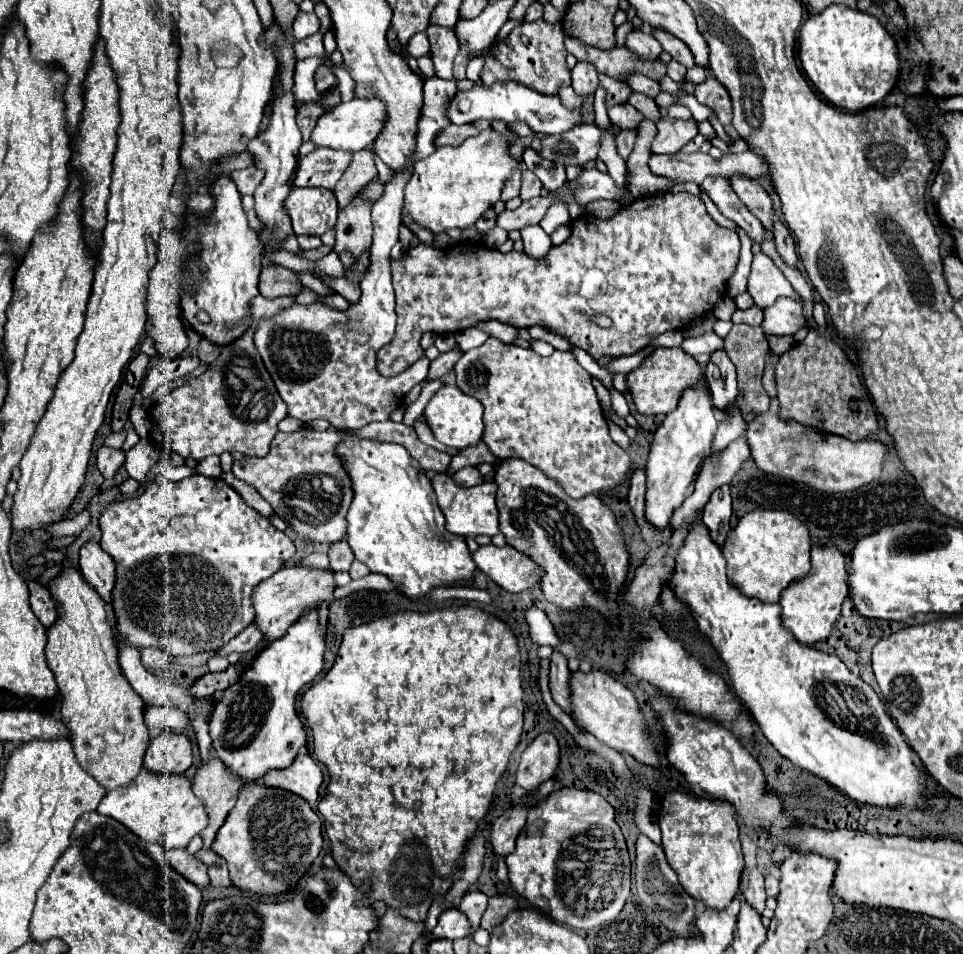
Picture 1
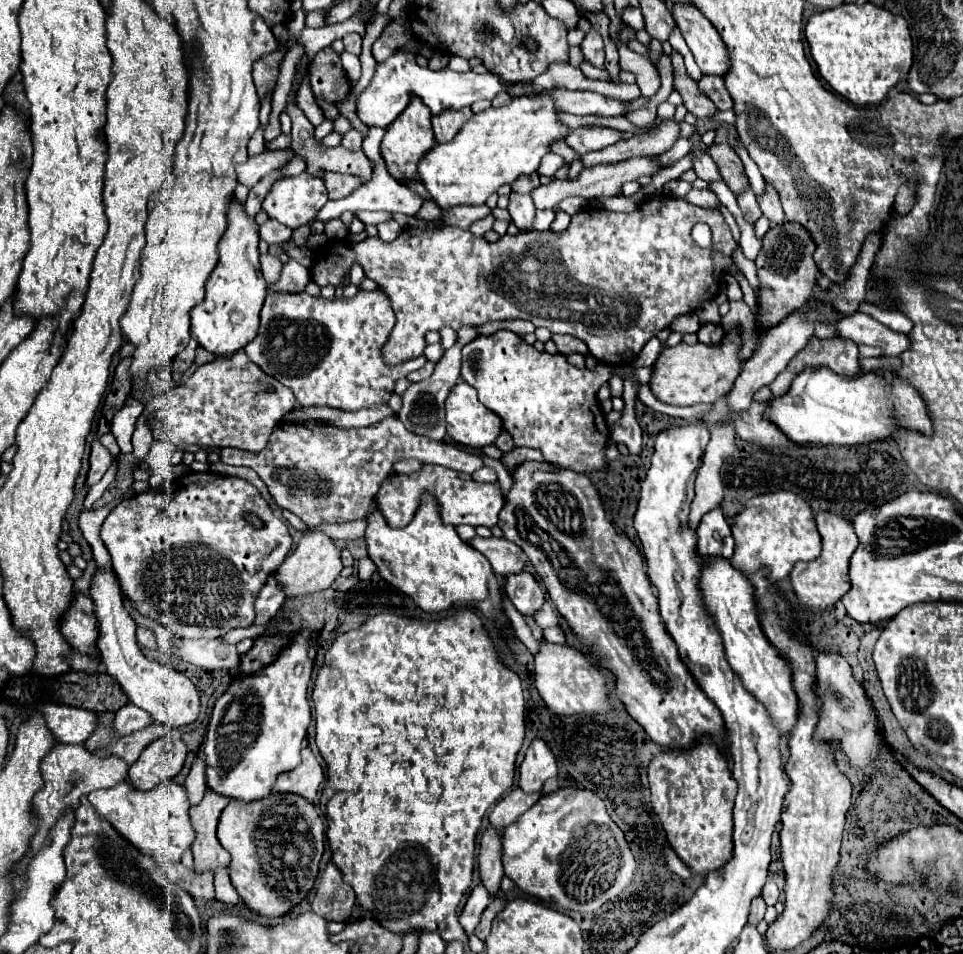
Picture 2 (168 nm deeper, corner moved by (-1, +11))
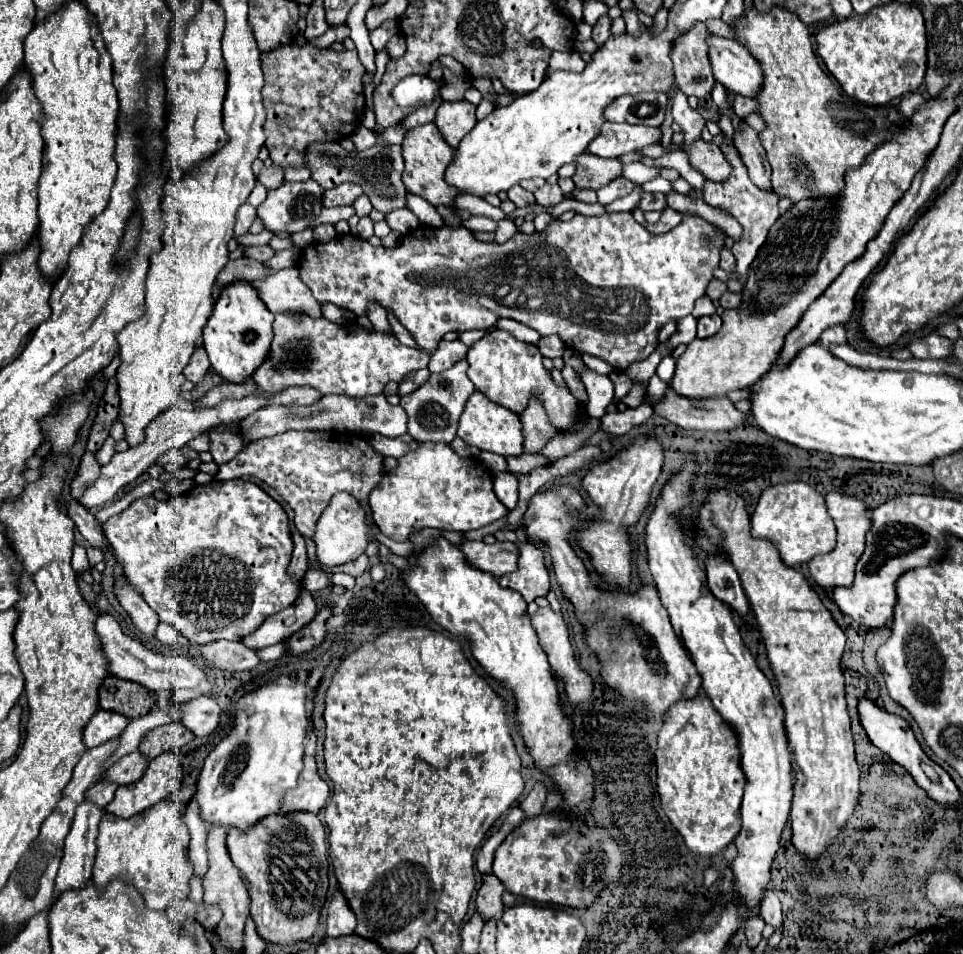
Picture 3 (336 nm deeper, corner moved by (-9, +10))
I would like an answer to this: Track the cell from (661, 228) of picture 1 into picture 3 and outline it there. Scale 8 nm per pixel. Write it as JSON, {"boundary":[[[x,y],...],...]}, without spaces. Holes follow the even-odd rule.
{"boundary":[[[616,212],[616,214],[602,214],[602,216],[582,216],[582,214],[576,214],[570,222],[560,222],[560,220],[554,220],[552,224],[548,224],[542,232],[534,232],[534,234],[524,234],[524,232],[516,232],[514,238],[510,238],[508,242],[504,244],[498,244],[498,242],[480,242],[474,238],[474,234],[464,228],[464,226],[458,226],[458,228],[452,228],[452,226],[418,226],[416,230],[408,232],[402,242],[394,248],[384,248],[384,246],[370,246],[366,240],[358,238],[358,236],[352,236],[352,234],[346,234],[346,236],[338,236],[326,244],[320,244],[320,242],[312,242],[310,246],[304,248],[304,254],[300,256],[300,262],[298,262],[298,268],[300,268],[300,278],[308,284],[308,288],[312,290],[314,298],[322,304],[322,302],[332,302],[340,308],[346,308],[350,312],[354,312],[356,316],[362,316],[364,314],[364,308],[366,308],[366,302],[370,300],[376,300],[380,302],[386,310],[392,310],[400,324],[412,334],[412,338],[416,340],[418,348],[424,350],[426,354],[434,354],[434,350],[438,348],[438,342],[442,340],[442,336],[446,332],[466,332],[466,330],[484,330],[488,326],[492,326],[496,320],[500,318],[512,318],[512,320],[518,320],[534,330],[540,332],[540,336],[548,336],[548,334],[558,334],[564,344],[568,348],[574,348],[578,350],[580,354],[592,354],[592,356],[598,356],[602,358],[604,362],[608,362],[612,368],[616,370],[624,370],[628,364],[632,362],[638,362],[638,360],[644,360],[652,354],[652,350],[656,350],[658,346],[658,332],[660,328],[670,322],[670,320],[680,320],[684,316],[688,316],[692,310],[694,310],[694,302],[698,298],[702,298],[706,294],[706,288],[714,276],[714,270],[718,268],[718,262],[720,262],[720,252],[724,248],[724,242],[726,242],[726,232],[712,226],[710,222],[706,222],[704,218],[700,216],[684,216],[682,222],[672,228],[670,232],[664,232],[664,234],[652,234],[648,232],[642,224],[638,224],[630,212]]]}

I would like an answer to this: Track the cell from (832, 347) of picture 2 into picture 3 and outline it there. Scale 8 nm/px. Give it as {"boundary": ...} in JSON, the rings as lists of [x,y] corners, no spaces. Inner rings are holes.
{"boundary":[[[834,326],[834,328],[830,328],[830,330],[824,330],[824,334],[820,336],[818,342],[820,342],[826,350],[830,350],[832,344],[848,344],[844,326]]]}

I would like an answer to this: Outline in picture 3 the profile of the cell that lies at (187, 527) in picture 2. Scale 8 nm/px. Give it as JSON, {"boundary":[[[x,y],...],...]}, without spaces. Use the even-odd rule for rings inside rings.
{"boundary":[[[230,480],[230,482],[208,482],[204,486],[196,486],[194,490],[190,490],[188,494],[184,496],[172,496],[168,500],[156,500],[154,496],[144,496],[144,498],[138,498],[134,500],[124,512],[112,516],[110,520],[106,520],[102,524],[102,530],[104,530],[104,536],[116,556],[116,562],[122,564],[124,568],[124,576],[128,578],[130,586],[134,590],[138,590],[138,594],[146,600],[146,604],[160,616],[162,622],[170,624],[172,628],[176,628],[180,634],[184,634],[188,640],[196,642],[196,644],[208,644],[212,640],[240,640],[248,634],[252,634],[254,630],[258,630],[258,626],[272,614],[288,608],[298,592],[300,592],[300,582],[296,584],[292,578],[286,576],[286,568],[288,568],[288,562],[290,562],[290,554],[292,554],[292,534],[290,534],[290,526],[288,526],[288,516],[286,512],[282,510],[282,506],[272,500],[260,486],[256,486],[254,482],[250,480]],[[222,562],[238,562],[234,564],[236,568],[234,570],[226,570],[222,566]]]}

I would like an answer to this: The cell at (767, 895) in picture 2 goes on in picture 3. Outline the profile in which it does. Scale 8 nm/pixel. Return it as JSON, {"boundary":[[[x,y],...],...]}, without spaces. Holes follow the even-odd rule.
{"boundary":[[[766,892],[764,894],[760,914],[762,914],[764,922],[768,922],[768,924],[772,924],[776,928],[782,924],[782,902],[780,902],[776,892]]]}

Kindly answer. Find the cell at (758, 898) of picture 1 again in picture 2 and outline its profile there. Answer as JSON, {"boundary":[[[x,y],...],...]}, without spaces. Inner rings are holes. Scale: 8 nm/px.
{"boundary":[[[756,897],[756,899],[752,901],[752,909],[750,909],[748,923],[750,923],[750,925],[758,925],[758,923],[764,919],[764,911],[766,911],[766,903],[762,901],[762,897]]]}

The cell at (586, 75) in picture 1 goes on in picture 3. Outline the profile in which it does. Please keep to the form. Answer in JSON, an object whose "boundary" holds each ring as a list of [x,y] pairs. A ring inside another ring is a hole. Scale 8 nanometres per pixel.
{"boundary":[[[602,16],[594,28],[592,28],[592,40],[598,44],[598,46],[604,46],[604,42],[610,38],[610,18],[608,16]]]}

